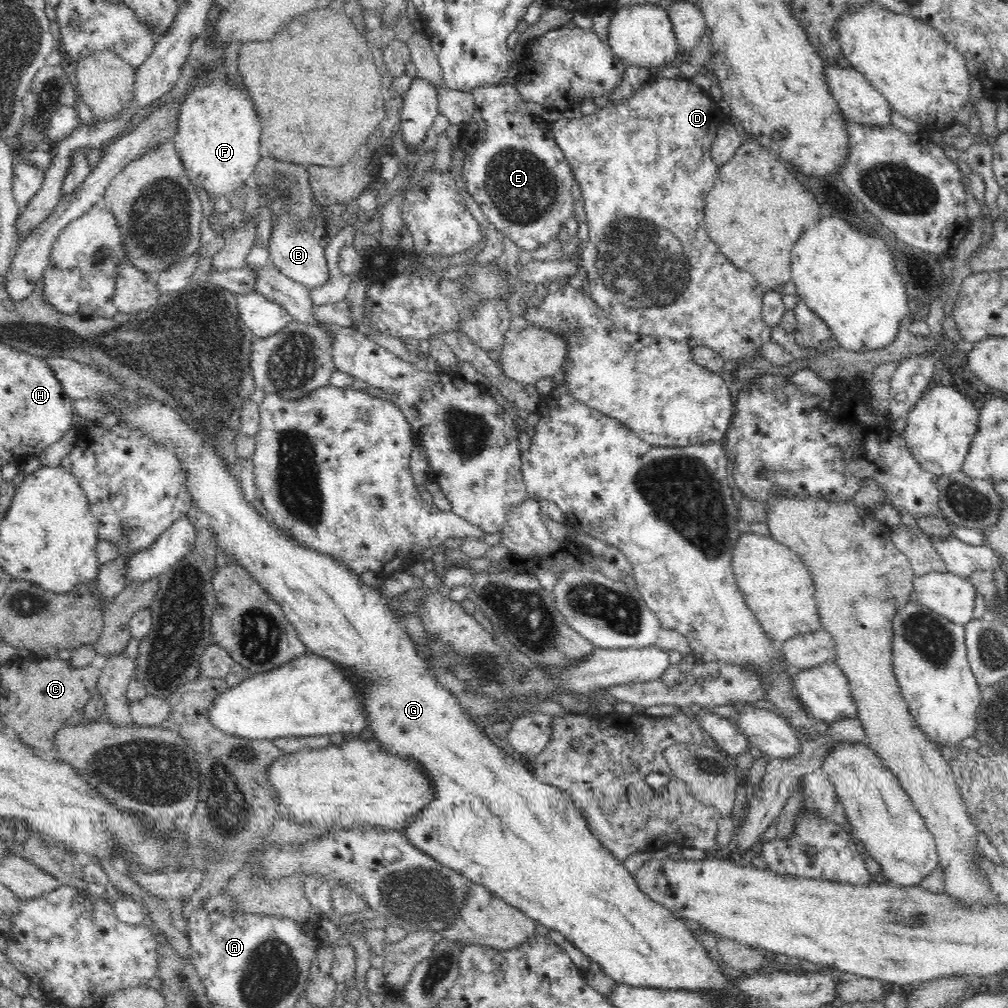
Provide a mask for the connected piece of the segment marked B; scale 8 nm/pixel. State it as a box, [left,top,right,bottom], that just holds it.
[268,215,328,290]

